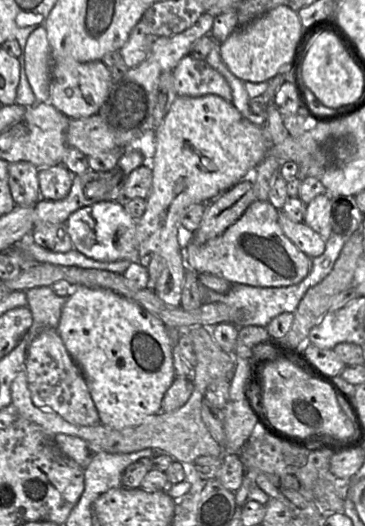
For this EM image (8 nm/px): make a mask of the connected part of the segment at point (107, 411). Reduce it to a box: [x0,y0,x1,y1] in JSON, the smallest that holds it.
[57,285,176,430]

